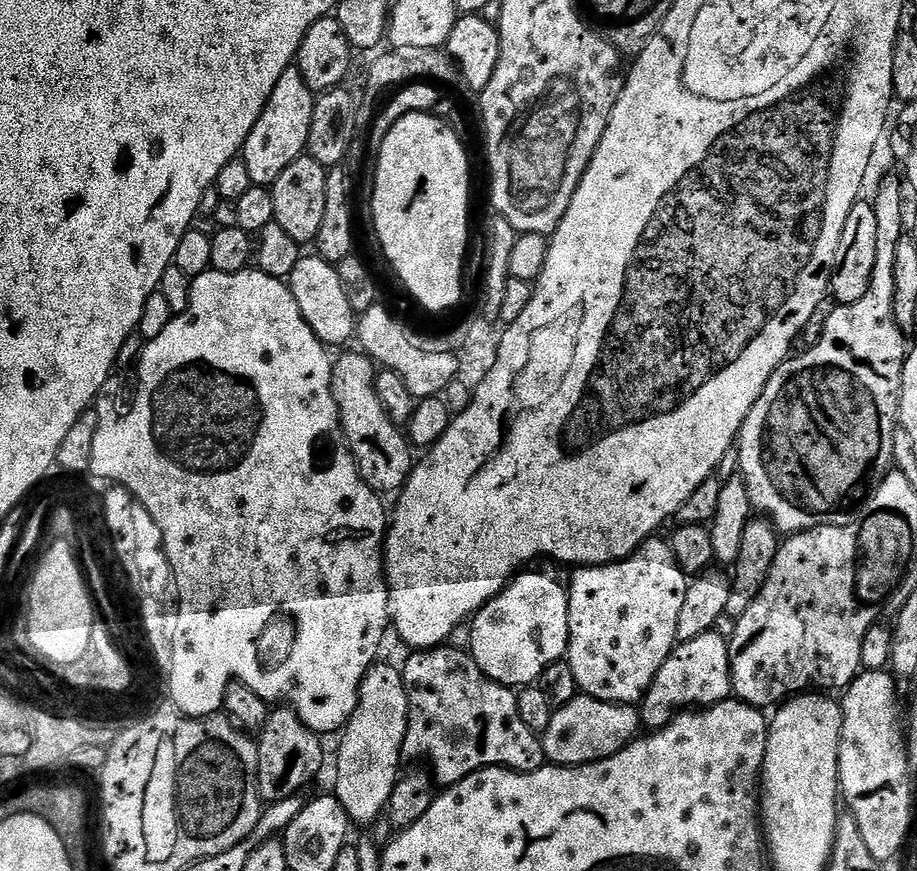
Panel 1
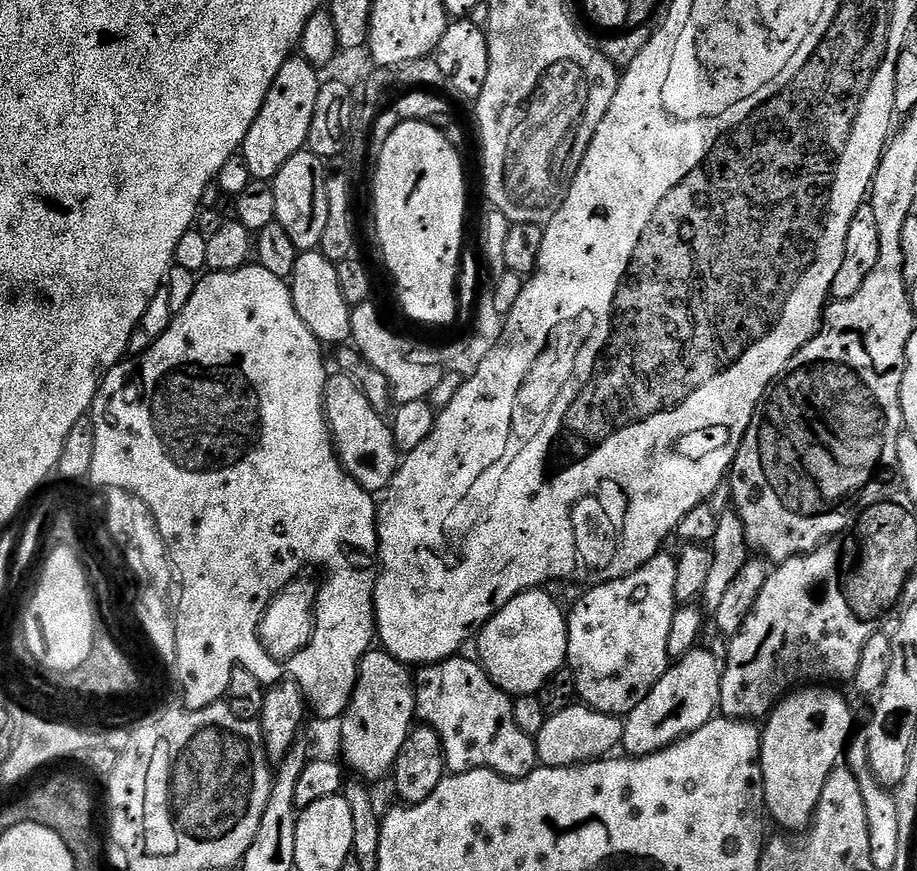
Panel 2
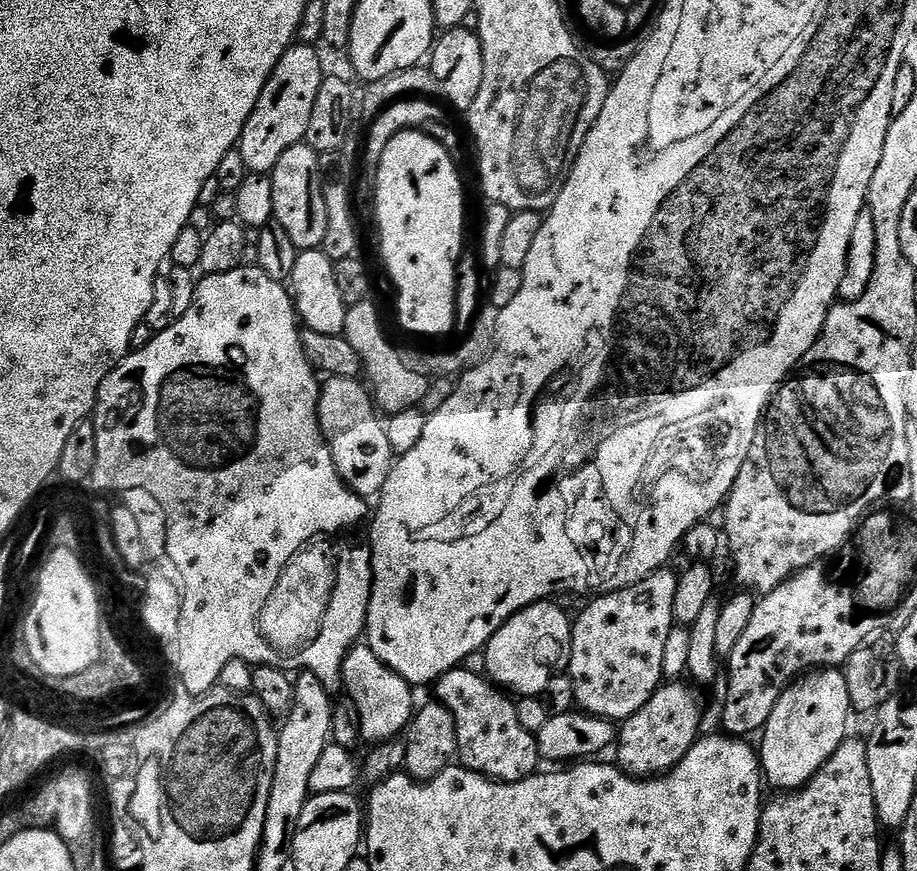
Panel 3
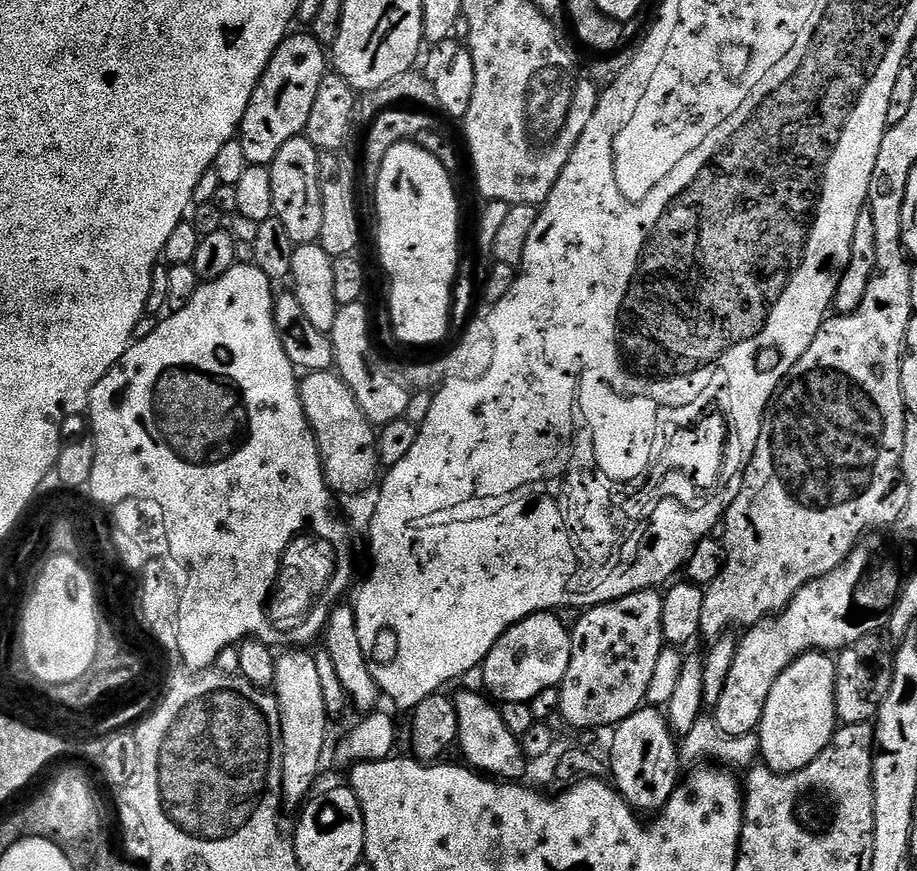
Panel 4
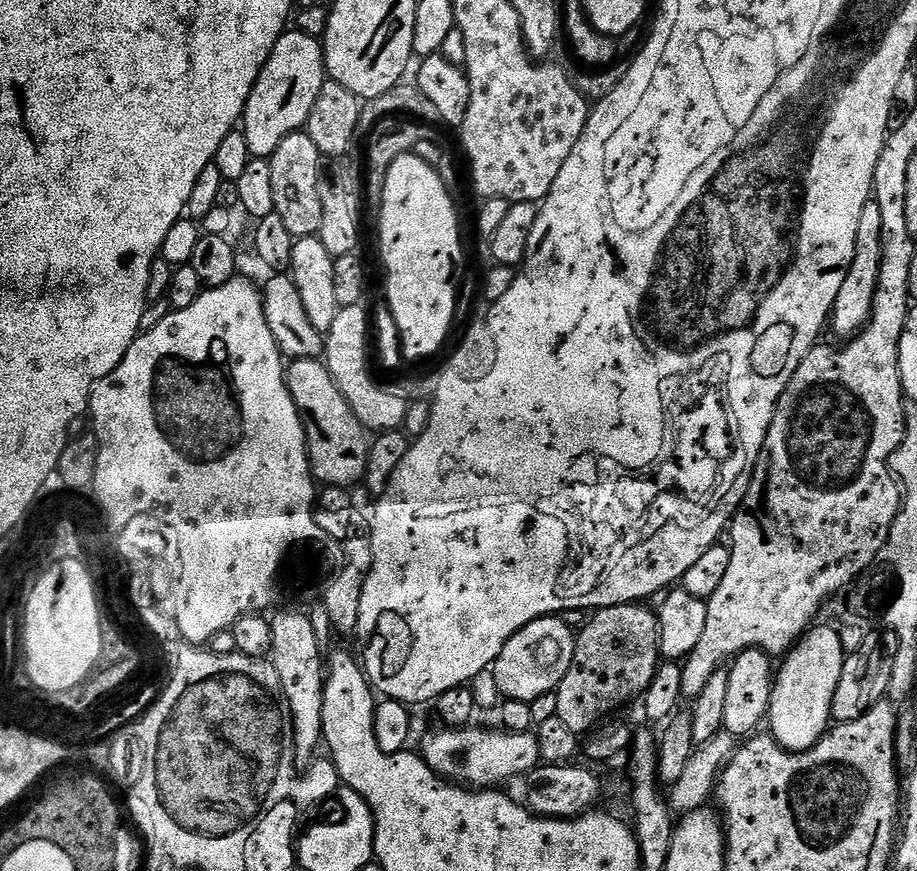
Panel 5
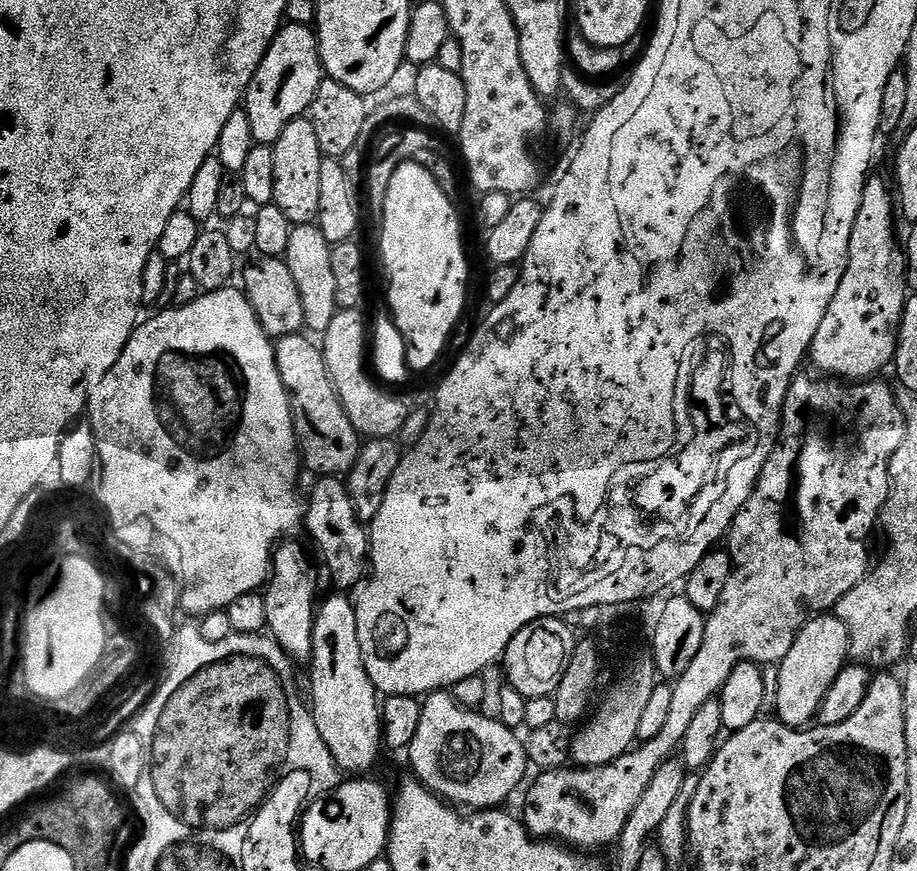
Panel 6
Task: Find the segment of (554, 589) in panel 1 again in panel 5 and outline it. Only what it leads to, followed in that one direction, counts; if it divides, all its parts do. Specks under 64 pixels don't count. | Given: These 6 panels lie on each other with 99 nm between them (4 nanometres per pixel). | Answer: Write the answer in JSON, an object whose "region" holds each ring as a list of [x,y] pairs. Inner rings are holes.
{"region":[[[543,616],[541,620],[530,622],[504,643],[490,669],[498,682],[501,697],[531,702],[542,694],[555,692],[570,670],[575,649],[573,629],[556,616]]]}

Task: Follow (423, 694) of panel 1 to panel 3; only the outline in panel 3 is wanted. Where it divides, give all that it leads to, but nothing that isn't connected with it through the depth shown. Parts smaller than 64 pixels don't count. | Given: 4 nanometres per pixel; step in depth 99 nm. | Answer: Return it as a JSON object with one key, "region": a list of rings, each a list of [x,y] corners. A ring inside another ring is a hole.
{"region":[[[468,666],[451,668],[434,685],[435,699],[454,714],[459,763],[469,772],[481,773],[497,782],[513,784],[537,775],[536,767],[542,764],[542,757],[535,735],[522,728],[515,703],[508,701],[509,697],[497,685],[477,672],[471,672]]]}

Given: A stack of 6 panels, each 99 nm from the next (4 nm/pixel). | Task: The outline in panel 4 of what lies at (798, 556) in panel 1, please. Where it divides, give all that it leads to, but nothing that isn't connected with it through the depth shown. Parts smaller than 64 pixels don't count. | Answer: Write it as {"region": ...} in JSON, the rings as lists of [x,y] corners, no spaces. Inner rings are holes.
{"region":[[[842,576],[818,578],[807,584],[791,600],[784,611],[775,618],[753,624],[739,637],[734,654],[734,666],[722,698],[714,706],[718,726],[726,734],[750,734],[760,727],[764,704],[770,690],[793,662],[802,654],[819,650],[829,654],[839,653],[864,636],[873,635],[873,627],[860,627],[856,623],[856,594],[842,588]]]}

